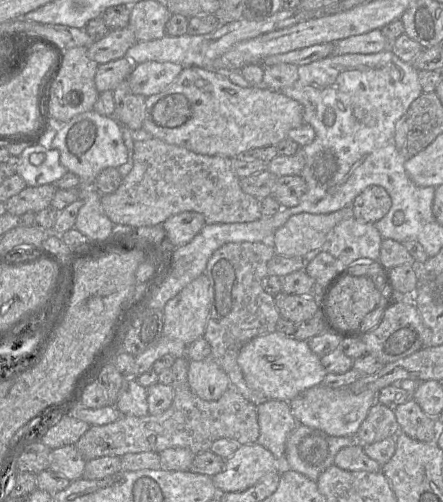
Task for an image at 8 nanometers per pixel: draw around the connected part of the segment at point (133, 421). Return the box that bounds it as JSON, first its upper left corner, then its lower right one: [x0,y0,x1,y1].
[75,383,260,460]

